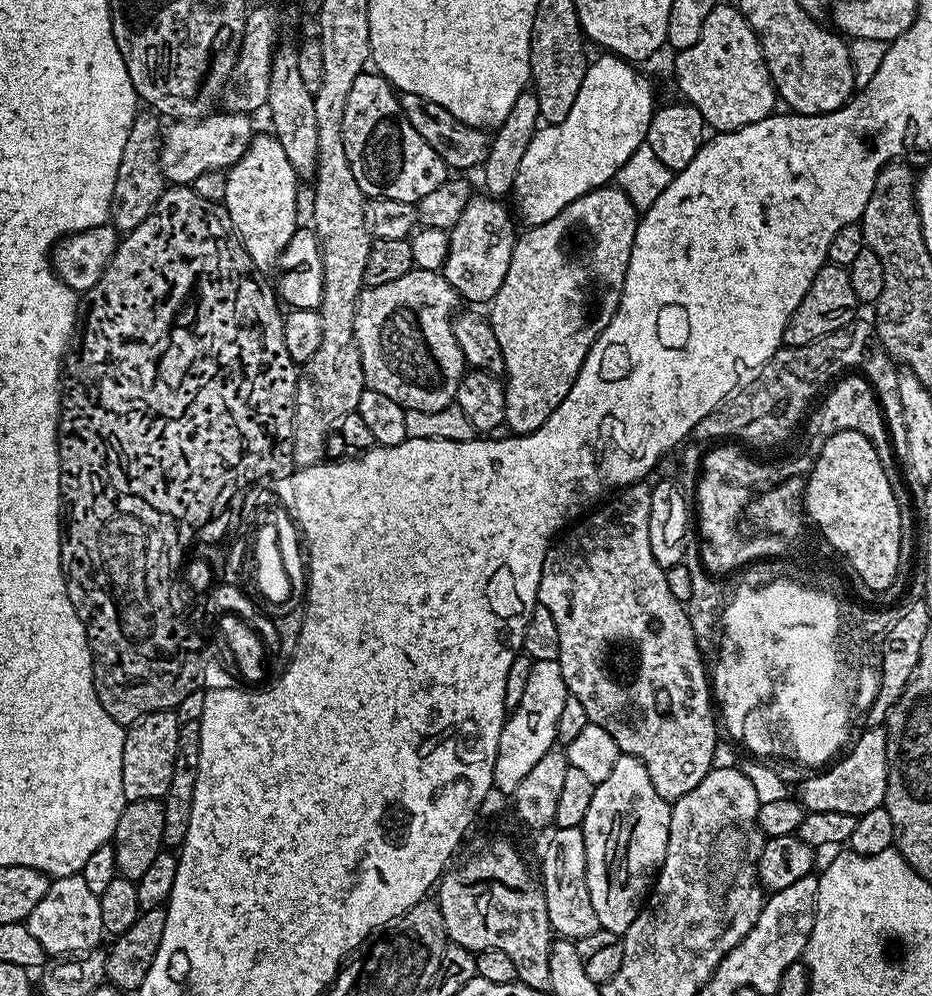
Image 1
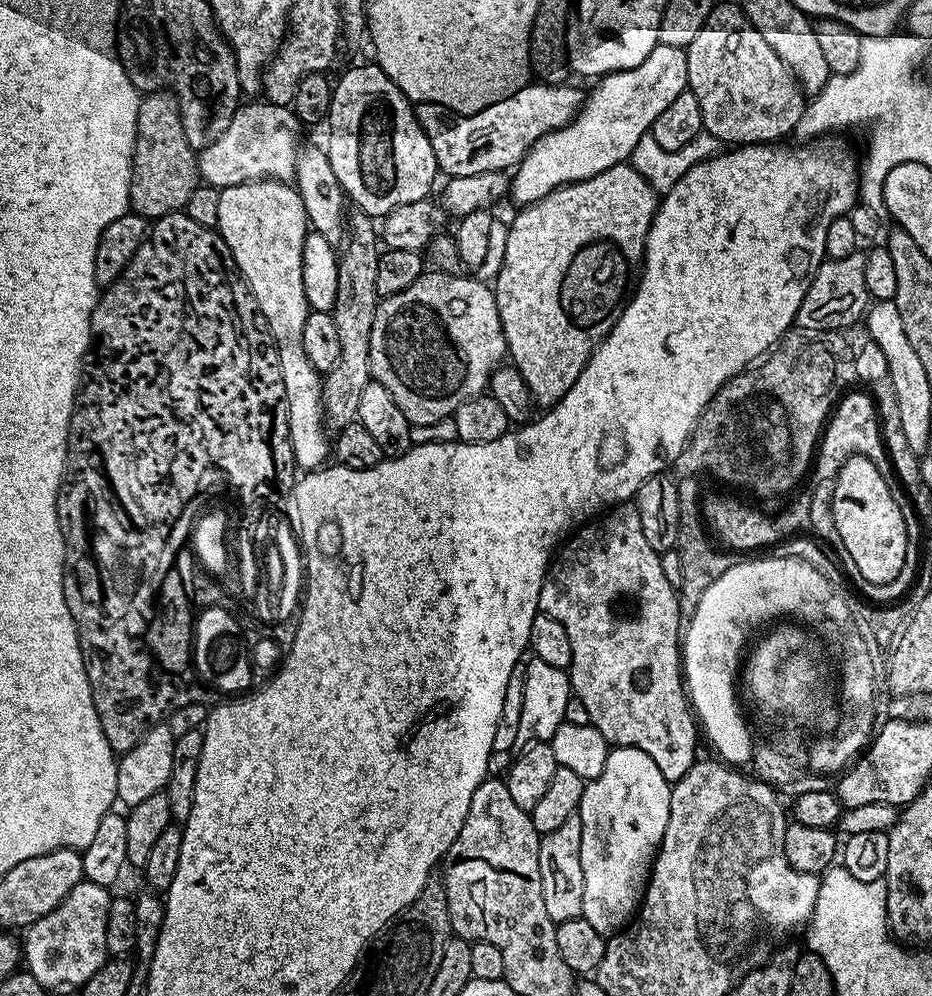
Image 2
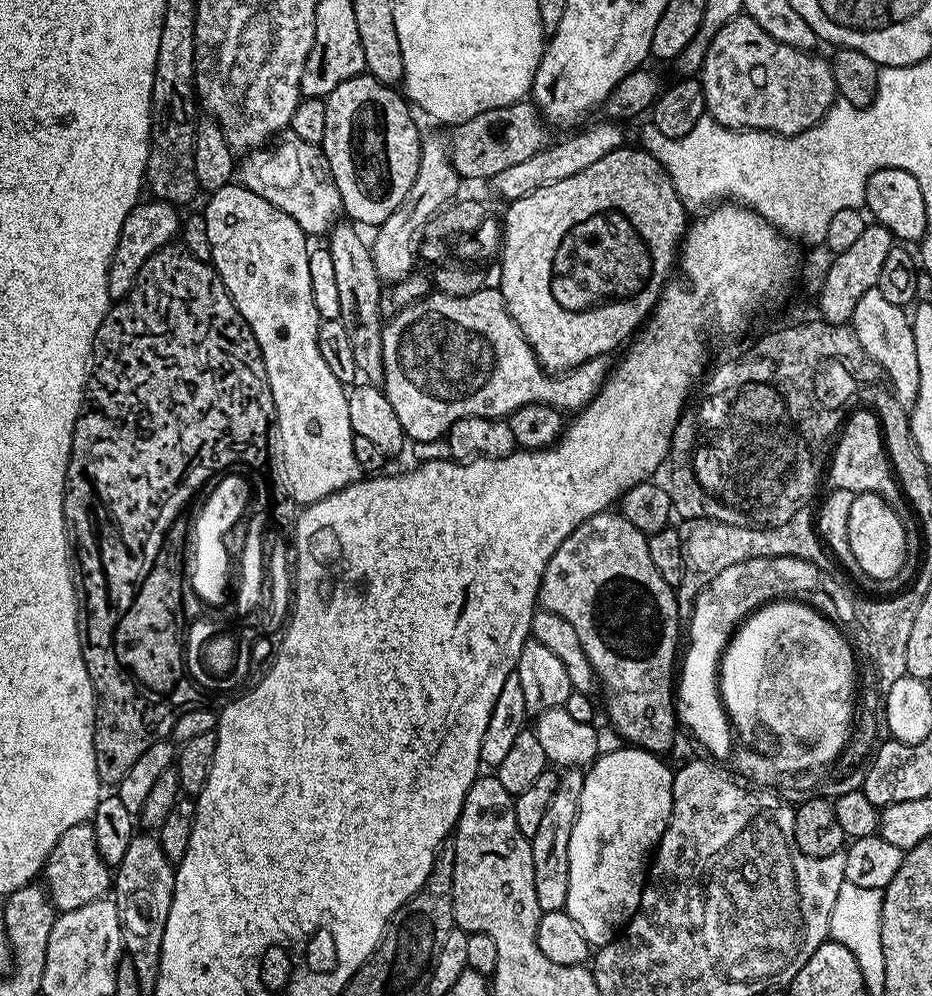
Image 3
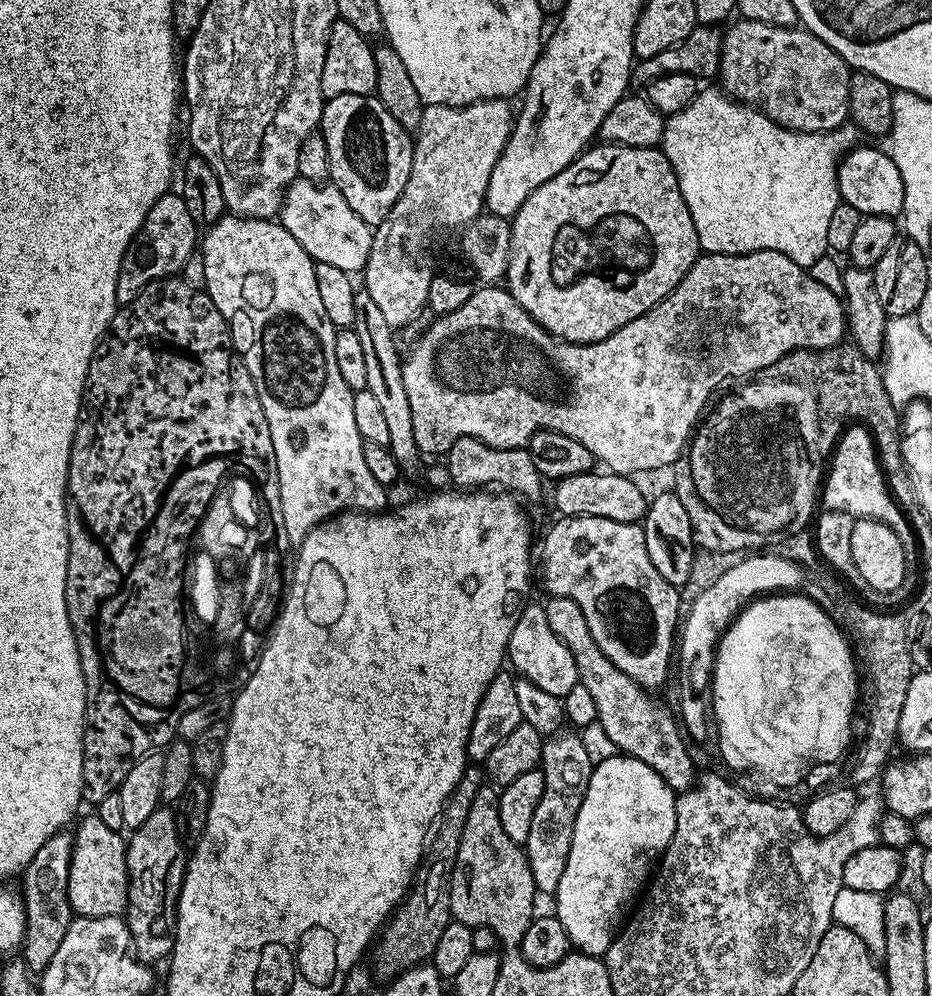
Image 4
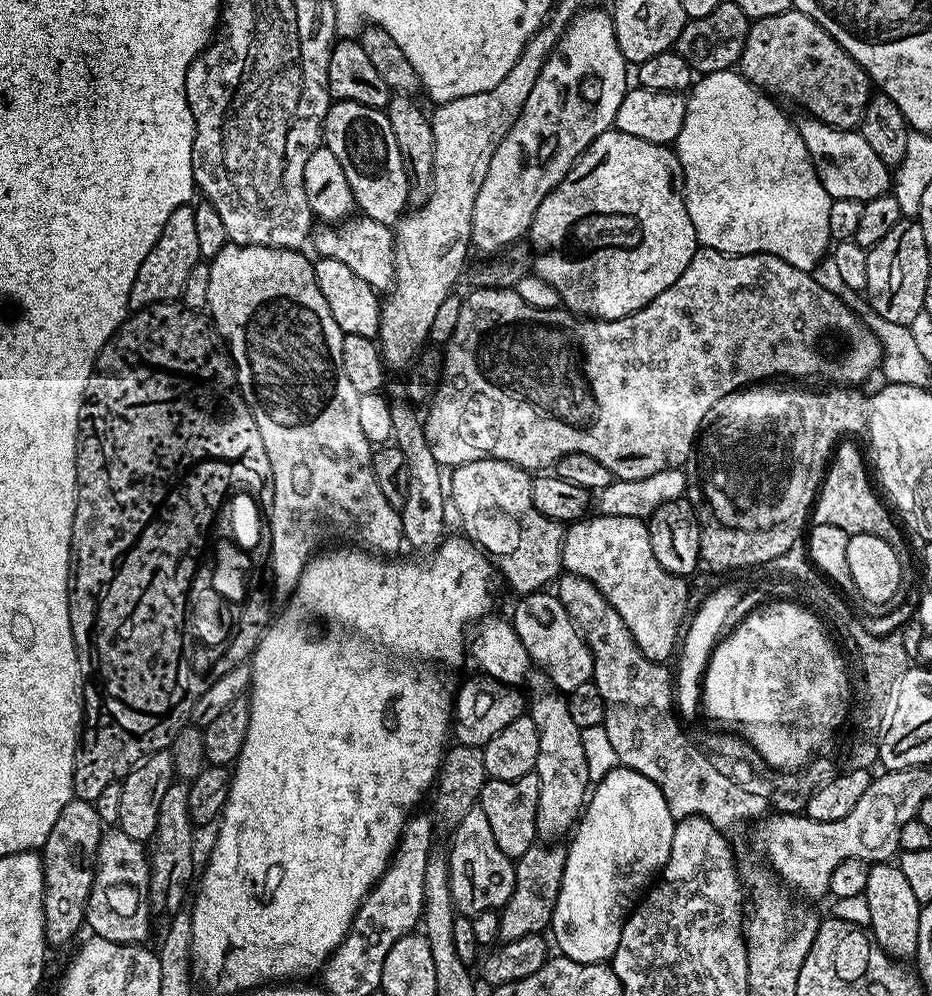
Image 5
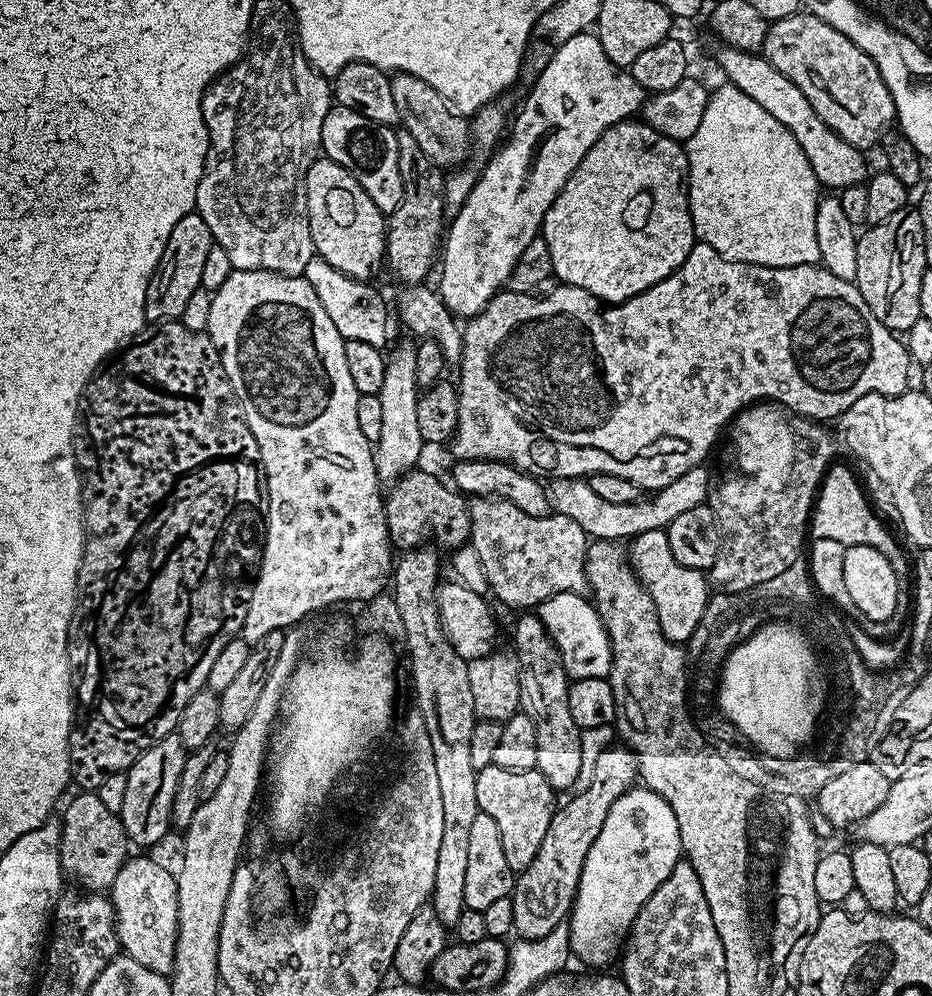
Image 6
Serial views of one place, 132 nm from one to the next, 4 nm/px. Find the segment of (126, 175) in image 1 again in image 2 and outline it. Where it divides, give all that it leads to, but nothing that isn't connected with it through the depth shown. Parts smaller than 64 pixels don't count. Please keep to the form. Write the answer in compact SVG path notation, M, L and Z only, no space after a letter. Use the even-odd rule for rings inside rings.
M165 90L147 93L138 106L136 145L132 151L132 177L128 187L131 211L153 222L160 216L187 209L190 194L201 183L197 153L186 142L180 107L175 96Z

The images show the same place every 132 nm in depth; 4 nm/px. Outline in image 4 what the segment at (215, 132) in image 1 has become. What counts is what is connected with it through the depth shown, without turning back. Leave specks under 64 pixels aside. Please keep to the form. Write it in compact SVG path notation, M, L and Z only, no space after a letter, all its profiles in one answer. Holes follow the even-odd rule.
M299 178L294 180L285 189L278 218L317 264L335 266L349 274L363 271L372 249L373 229L354 214L335 185L316 185Z

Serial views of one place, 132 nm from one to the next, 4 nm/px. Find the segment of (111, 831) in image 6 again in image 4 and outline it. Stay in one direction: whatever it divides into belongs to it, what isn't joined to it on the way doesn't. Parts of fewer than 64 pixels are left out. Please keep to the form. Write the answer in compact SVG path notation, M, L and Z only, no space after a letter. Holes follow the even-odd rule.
M68 830L56 832L42 844L38 854L30 858L22 873L24 879L24 942L22 958L28 963L28 969L43 974L50 958L58 946L62 946L62 938L66 938L66 930L72 924L74 913L68 901L68 879L70 878L70 858L72 857L73 833Z

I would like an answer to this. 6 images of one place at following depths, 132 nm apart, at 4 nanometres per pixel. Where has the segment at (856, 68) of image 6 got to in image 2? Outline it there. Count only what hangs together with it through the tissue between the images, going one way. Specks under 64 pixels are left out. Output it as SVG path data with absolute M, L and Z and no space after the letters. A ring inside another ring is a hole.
M717 3L712 9L710 18L698 30L694 42L686 49L686 74L688 75L687 91L698 98L698 106L702 106L703 131L720 141L724 146L739 146L742 144L771 144L783 141L797 131L800 119L804 117L806 93L789 72L788 67L770 50L766 38L754 30L752 23L746 18L744 9L739 3Z

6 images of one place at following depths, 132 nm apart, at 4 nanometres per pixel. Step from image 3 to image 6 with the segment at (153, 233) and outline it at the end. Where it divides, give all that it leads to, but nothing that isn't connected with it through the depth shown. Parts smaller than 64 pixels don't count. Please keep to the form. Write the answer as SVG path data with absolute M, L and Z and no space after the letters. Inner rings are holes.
M191 212L178 220L170 232L170 239L162 252L162 258L159 259L159 264L151 276L146 317L149 323L180 318L186 308L187 299L194 290L201 287L202 270L205 268L206 257L213 243L210 228L200 215Z

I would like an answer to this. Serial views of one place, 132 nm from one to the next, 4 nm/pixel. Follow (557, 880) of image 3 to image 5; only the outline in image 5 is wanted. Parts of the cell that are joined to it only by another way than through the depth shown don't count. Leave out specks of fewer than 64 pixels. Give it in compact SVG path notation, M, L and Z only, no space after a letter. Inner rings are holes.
M533 670L528 673L526 692L530 697L530 714L534 718L534 726L538 726L540 735L535 770L537 778L540 779L536 834L541 841L556 842L573 831L590 795L586 754L582 750L581 728L576 725L574 717L570 714L567 695L558 691L545 672Z

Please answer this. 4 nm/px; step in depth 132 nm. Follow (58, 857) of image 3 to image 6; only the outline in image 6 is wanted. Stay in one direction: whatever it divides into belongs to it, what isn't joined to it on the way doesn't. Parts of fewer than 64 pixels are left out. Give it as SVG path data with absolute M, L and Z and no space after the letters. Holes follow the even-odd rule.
M136 856L125 860L118 878L114 878L110 889L112 909L116 915L116 937L120 939L123 955L134 958L134 962L154 970L154 974L171 977L174 966L174 946L178 938L178 886L176 877L167 872L156 860L148 856Z

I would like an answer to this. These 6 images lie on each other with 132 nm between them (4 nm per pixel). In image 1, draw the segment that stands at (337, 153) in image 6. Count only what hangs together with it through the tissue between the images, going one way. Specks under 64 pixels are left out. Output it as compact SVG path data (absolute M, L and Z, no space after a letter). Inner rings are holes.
M365 70L358 74L358 78L354 78L350 98L346 98L346 115L342 117L342 138L346 142L346 158L350 158L350 170L354 170L354 178L358 178L358 186L364 191L365 197L415 204L416 201L426 198L426 194L430 194L430 190L438 190L438 186L442 186L442 182L449 179L450 169L448 165L442 162L442 158L438 158L438 154L430 146L430 142L426 142L426 138L422 138L422 134L418 134L418 130L414 130L414 126L410 126L410 122L404 117L404 111L400 109L397 89L393 88L383 76L375 71Z

